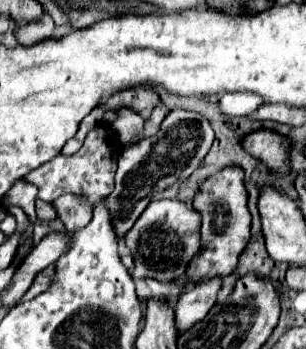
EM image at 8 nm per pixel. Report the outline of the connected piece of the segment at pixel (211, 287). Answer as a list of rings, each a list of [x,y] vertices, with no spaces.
[[[213,277],[207,281],[201,281],[193,289],[185,291],[177,303],[175,303],[175,317],[177,317],[177,329],[179,333],[187,331],[195,323],[199,323],[209,309],[217,301],[217,293],[221,289],[221,277]]]

